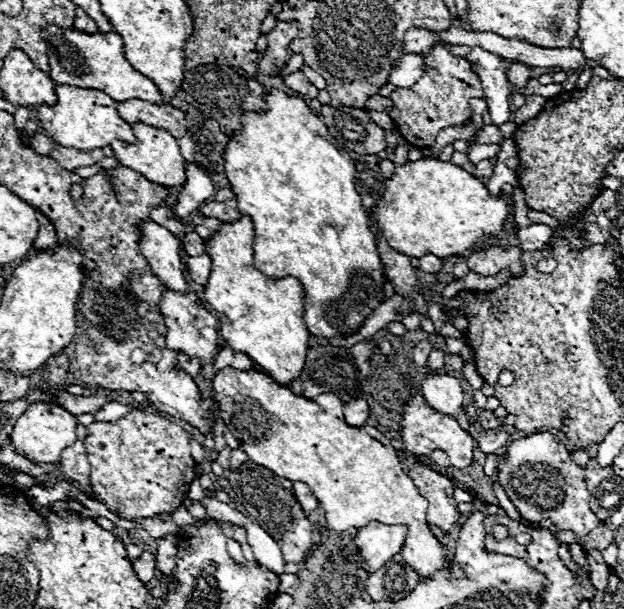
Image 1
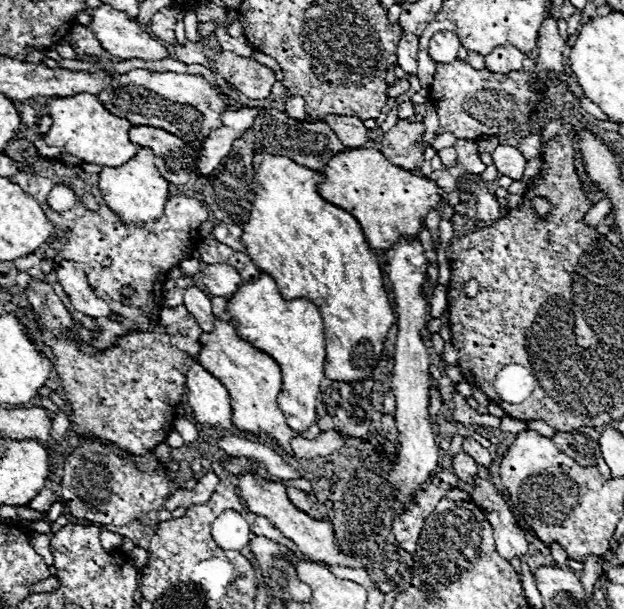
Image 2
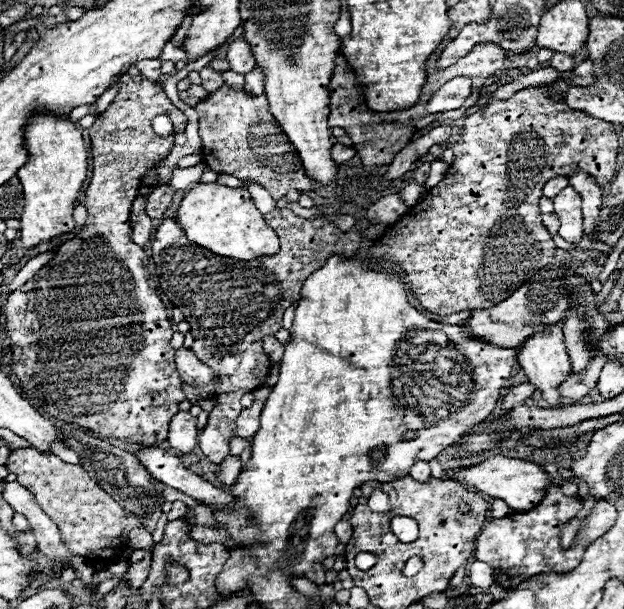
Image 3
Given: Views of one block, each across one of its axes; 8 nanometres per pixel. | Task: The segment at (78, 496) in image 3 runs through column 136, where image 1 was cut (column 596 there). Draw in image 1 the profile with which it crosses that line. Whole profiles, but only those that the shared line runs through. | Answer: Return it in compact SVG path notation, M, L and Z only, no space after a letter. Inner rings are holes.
M550 432L524 436L510 442L506 454L499 457L502 458L497 466L498 482L522 518L530 522L552 520L560 530L572 530L578 538L602 524L588 506L592 494L586 486L584 470L572 462L570 452L558 436Z

